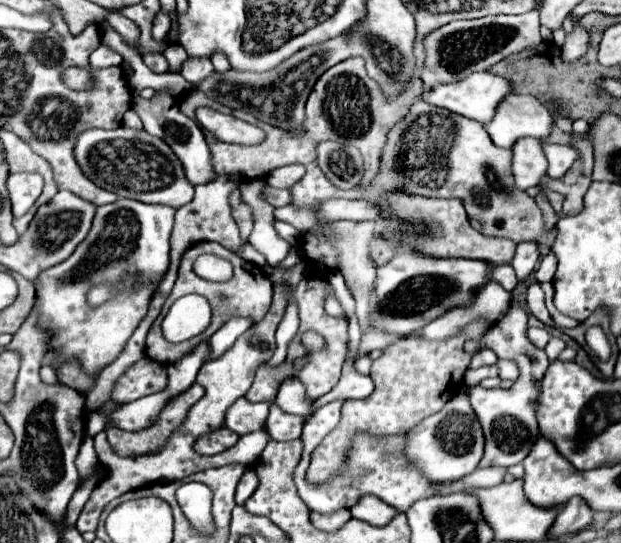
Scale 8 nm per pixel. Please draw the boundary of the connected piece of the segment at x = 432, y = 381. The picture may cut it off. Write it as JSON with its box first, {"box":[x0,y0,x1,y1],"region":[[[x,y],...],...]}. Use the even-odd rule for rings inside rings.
{"box":[307,320,489,484],"region":[[[477,320],[471,326],[467,326],[463,334],[447,340],[425,340],[419,334],[411,334],[409,338],[385,348],[371,368],[371,378],[375,382],[373,394],[365,400],[353,400],[353,404],[343,404],[341,420],[333,431],[333,436],[327,435],[312,454],[307,470],[307,482],[321,484],[327,482],[335,472],[339,472],[343,462],[347,460],[345,454],[349,454],[348,450],[353,444],[351,440],[357,432],[367,432],[371,436],[391,436],[409,432],[423,418],[441,410],[445,404],[441,396],[451,380],[453,366],[467,366],[473,356],[463,350],[463,342],[467,338],[481,338],[487,330],[489,326],[483,320]]]}

